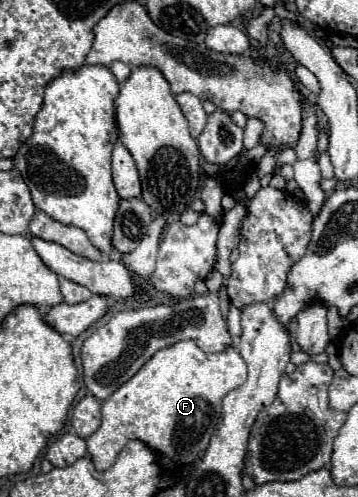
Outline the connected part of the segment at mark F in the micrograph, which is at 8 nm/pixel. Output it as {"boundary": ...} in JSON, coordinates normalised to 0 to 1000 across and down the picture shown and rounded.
{"boundary":[[[503,684],[441,704],[352,773],[285,813],[285,853],[240,881],[246,913],[268,946],[302,946],[358,885],[385,881],[447,909],[469,950],[547,930],[615,849],[620,801],[682,773],[687,728],[637,696],[626,708],[575,712],[542,684]]]}

